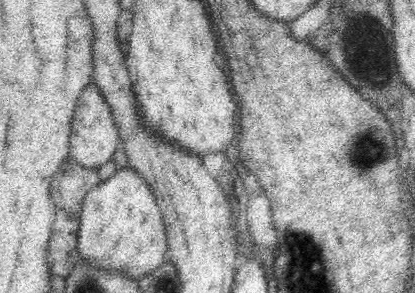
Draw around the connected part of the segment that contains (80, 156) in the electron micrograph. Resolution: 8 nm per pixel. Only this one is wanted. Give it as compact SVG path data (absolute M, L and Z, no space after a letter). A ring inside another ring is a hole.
M93 82L83 89L79 106L75 108L75 118L73 118L71 129L73 130L71 130L69 156L85 170L101 169L112 160L111 156L121 145L121 133L119 133L119 127L115 125L111 108Z

